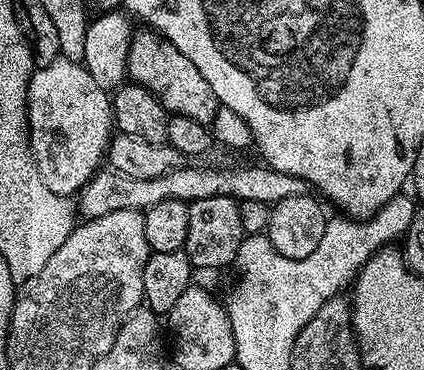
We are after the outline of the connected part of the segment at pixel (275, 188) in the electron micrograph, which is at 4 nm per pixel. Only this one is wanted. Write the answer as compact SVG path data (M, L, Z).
M264 164L260 166L234 166L232 168L196 168L183 165L165 172L159 178L140 179L129 178L104 168L96 172L94 177L78 194L78 210L85 219L103 217L113 210L136 209L145 211L158 202L166 200L182 200L186 203L198 201L200 198L230 196L236 201L258 200L258 202L273 204L286 197L305 195L308 186L294 175L284 174Z

